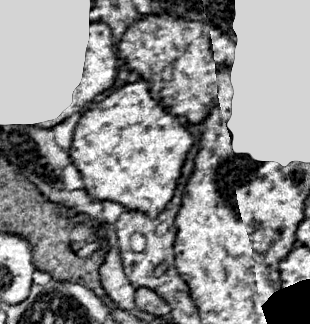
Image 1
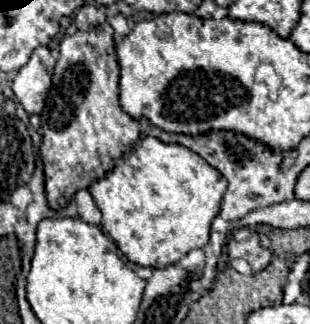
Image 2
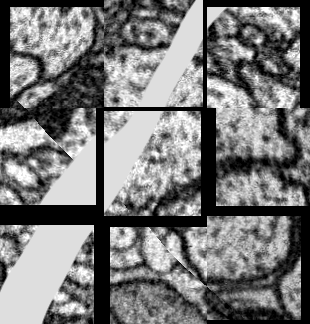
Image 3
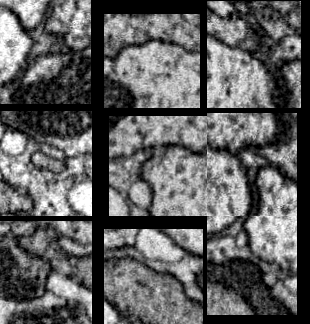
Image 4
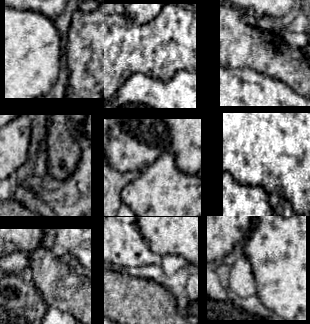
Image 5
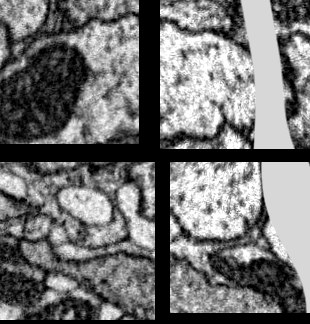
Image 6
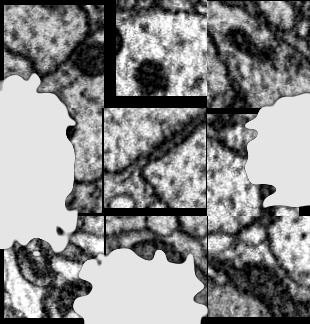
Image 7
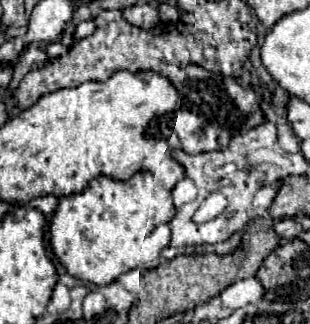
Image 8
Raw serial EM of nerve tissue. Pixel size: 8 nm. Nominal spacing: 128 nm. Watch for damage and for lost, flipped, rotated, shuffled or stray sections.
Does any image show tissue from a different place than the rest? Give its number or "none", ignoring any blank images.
none

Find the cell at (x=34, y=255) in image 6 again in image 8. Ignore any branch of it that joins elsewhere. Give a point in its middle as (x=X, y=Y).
(x=181, y=285)

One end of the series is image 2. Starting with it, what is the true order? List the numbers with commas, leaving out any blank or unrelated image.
2, 1, 7, 3, 6, 4, 8, 5

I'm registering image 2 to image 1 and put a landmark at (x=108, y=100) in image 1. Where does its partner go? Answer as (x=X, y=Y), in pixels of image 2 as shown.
(x=109, y=232)

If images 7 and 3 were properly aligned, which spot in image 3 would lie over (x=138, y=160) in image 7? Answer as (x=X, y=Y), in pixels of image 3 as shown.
(x=149, y=201)

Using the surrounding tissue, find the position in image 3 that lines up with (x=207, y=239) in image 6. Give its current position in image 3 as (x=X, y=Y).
(x=217, y=283)

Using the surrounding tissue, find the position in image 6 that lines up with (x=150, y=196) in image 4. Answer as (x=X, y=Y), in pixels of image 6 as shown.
(x=142, y=197)

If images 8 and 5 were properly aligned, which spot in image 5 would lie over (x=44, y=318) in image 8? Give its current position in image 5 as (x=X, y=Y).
(x=257, y=298)

